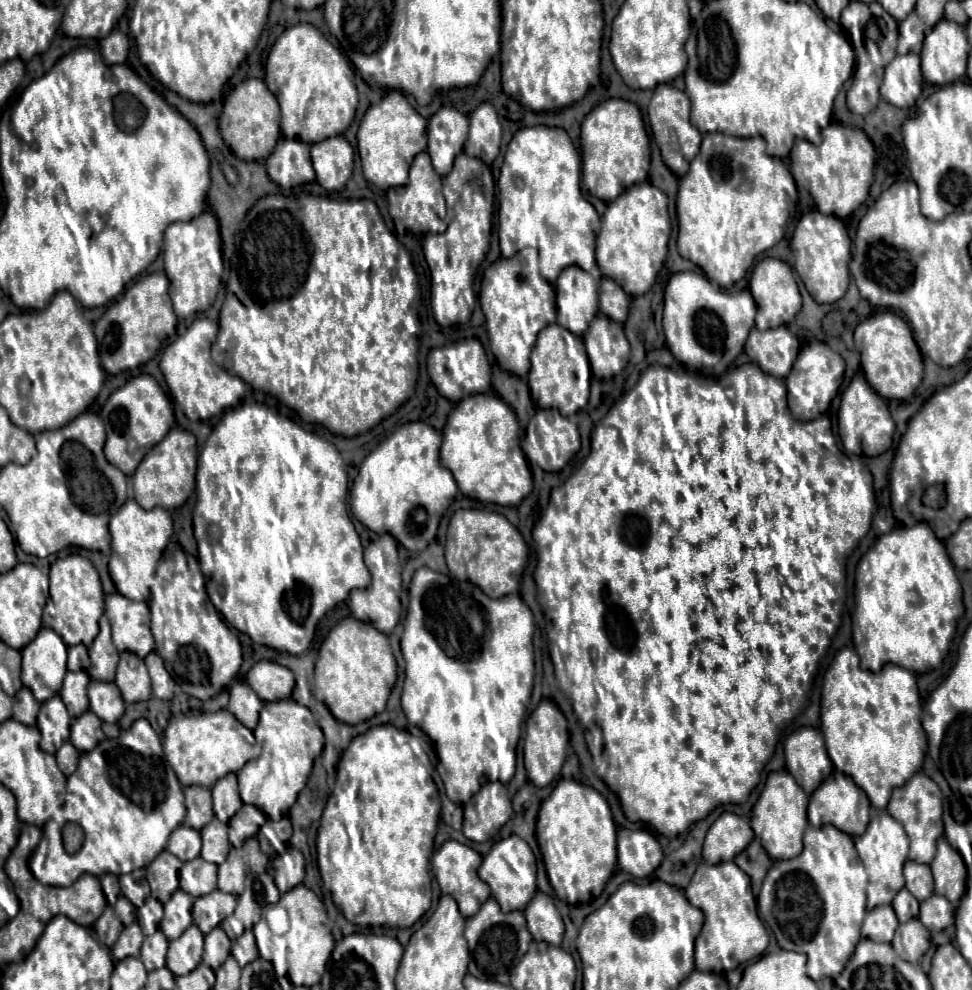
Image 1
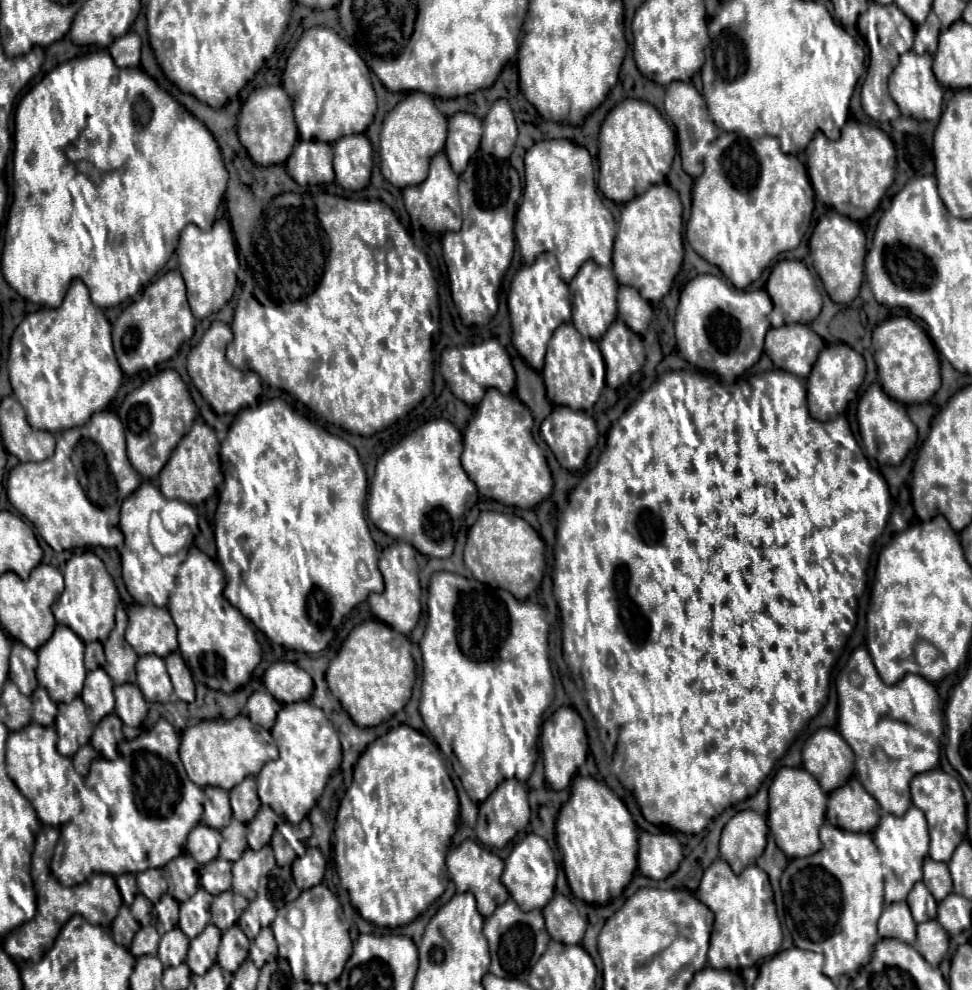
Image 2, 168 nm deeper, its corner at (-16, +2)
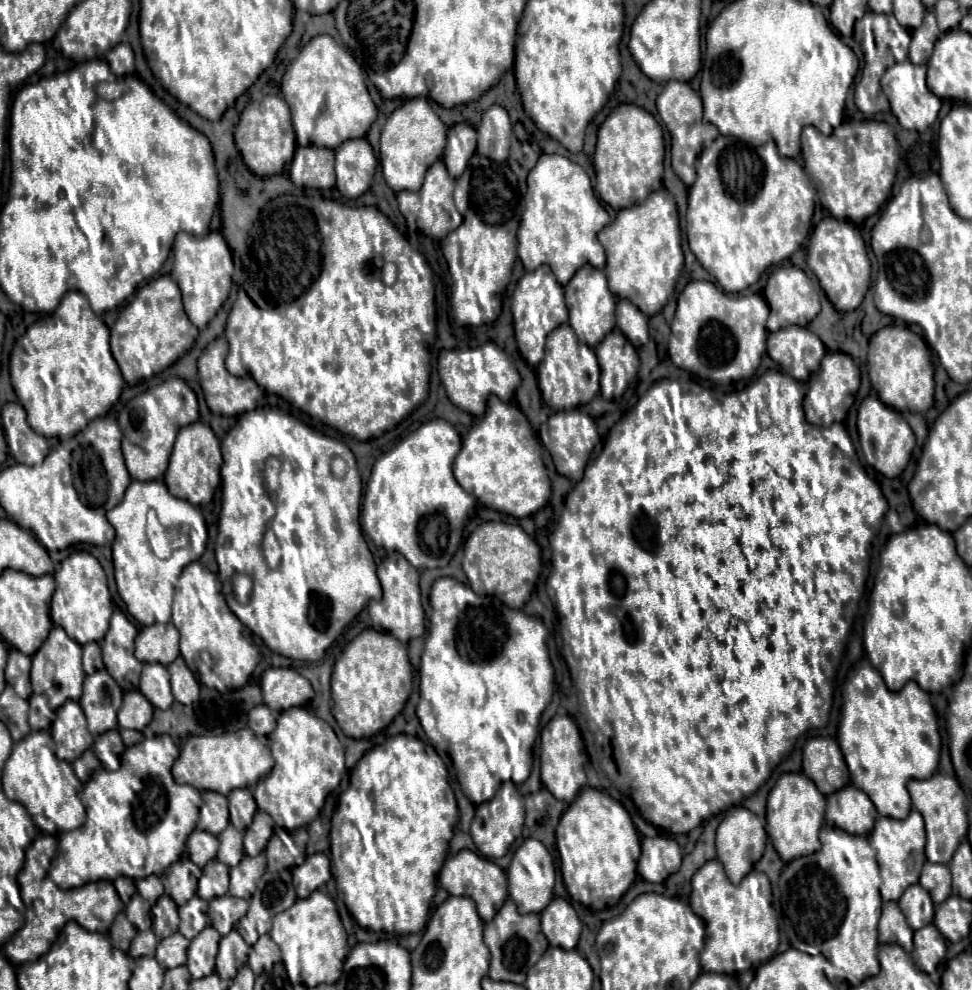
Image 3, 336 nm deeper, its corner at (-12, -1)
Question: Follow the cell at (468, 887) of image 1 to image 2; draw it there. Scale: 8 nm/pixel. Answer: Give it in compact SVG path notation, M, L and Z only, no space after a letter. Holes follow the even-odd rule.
M466 839L458 847L450 849L448 855L446 855L446 867L448 867L448 873L450 873L452 881L456 883L456 889L458 891L470 891L476 897L478 911L484 917L490 917L494 913L494 909L508 899L508 891L500 883L500 875L502 875L502 869L504 869L504 861L498 855L490 853L488 849L480 847L476 841Z

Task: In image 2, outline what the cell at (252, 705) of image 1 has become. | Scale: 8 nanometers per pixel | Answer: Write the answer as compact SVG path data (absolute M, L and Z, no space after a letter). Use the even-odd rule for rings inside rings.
M254 691L246 703L248 717L264 729L270 729L274 725L278 709L280 709L280 703L276 703L276 699L268 695L268 691Z

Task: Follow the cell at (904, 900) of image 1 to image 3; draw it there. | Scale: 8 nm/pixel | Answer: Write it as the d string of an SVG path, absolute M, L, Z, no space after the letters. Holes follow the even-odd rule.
M918 884L908 886L908 890L904 890L898 900L898 906L912 930L924 928L934 920L934 904L928 892Z

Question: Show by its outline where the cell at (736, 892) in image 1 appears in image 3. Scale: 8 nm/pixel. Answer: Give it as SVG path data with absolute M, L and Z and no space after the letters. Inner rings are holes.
M708 860L692 876L690 906L706 922L705 944L700 962L704 972L739 974L774 956L780 936L772 906L772 888L766 874L752 870L740 884L732 884L718 860Z

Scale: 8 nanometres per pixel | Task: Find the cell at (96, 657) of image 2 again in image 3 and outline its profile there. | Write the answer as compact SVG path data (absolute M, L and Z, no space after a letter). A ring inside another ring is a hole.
M90 642L90 644L84 644L82 650L84 650L84 672L94 674L96 670L100 670L102 668L102 664L100 664L100 646L96 642Z

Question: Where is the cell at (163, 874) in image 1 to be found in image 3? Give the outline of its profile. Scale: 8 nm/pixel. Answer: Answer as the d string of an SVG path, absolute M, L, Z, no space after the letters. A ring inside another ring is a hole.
M178 860L164 872L164 882L170 898L182 906L196 894L196 884L202 870L192 860Z

